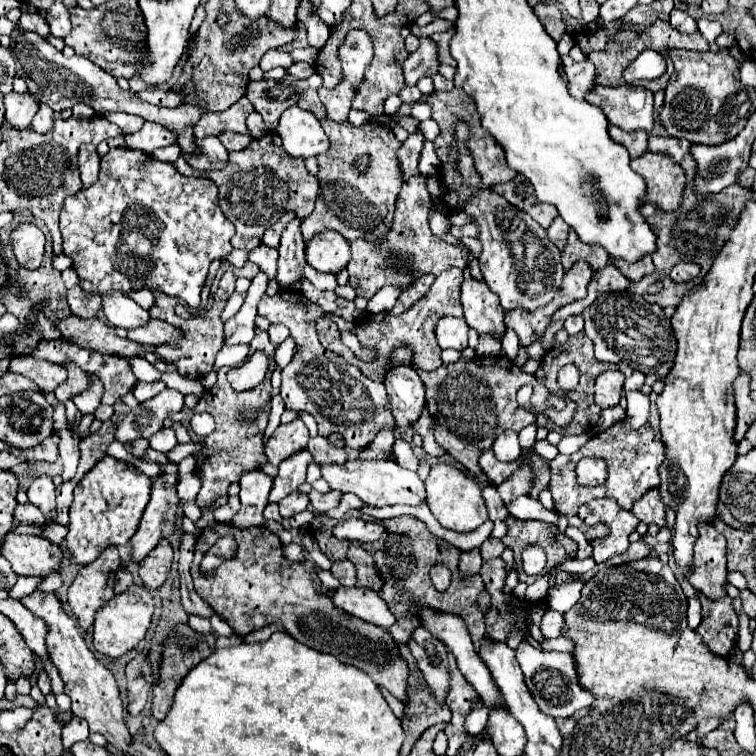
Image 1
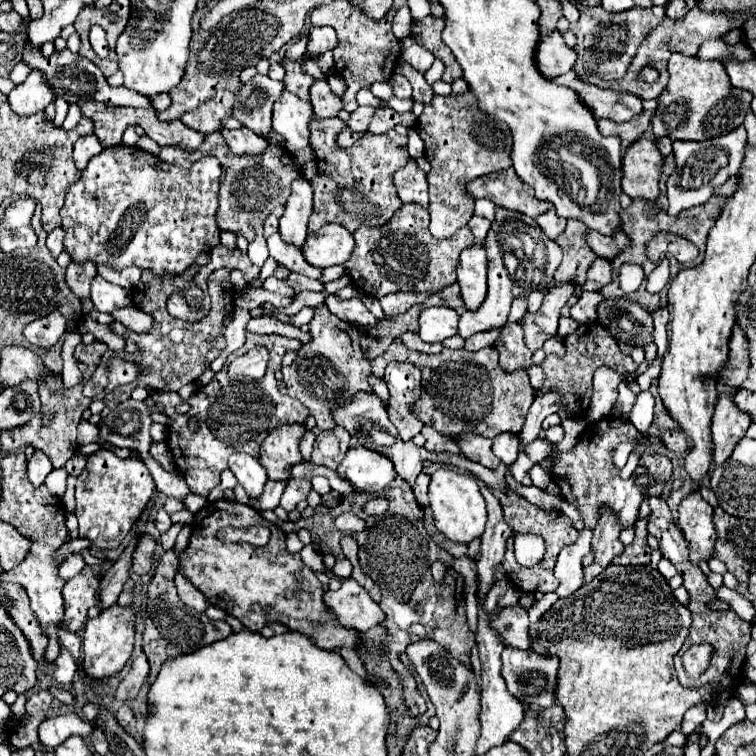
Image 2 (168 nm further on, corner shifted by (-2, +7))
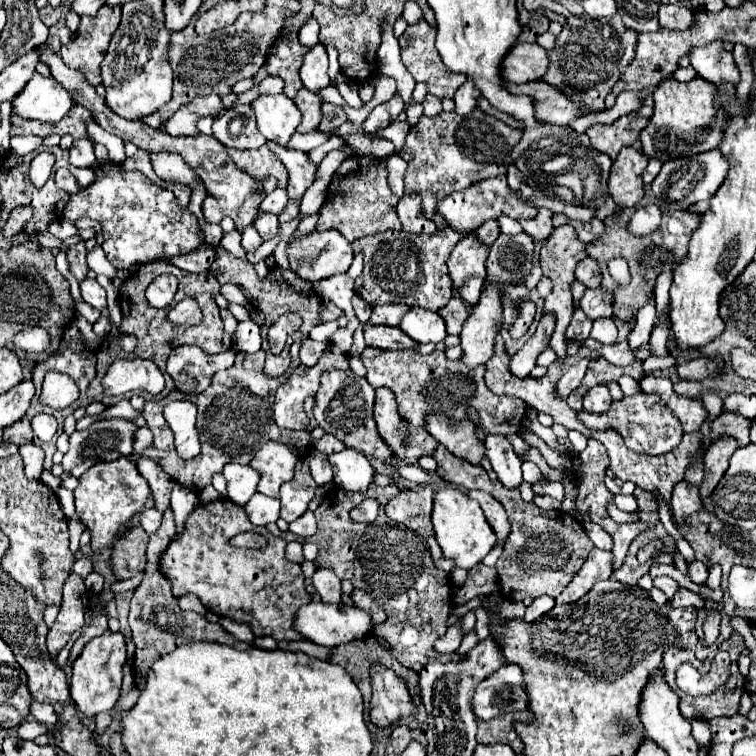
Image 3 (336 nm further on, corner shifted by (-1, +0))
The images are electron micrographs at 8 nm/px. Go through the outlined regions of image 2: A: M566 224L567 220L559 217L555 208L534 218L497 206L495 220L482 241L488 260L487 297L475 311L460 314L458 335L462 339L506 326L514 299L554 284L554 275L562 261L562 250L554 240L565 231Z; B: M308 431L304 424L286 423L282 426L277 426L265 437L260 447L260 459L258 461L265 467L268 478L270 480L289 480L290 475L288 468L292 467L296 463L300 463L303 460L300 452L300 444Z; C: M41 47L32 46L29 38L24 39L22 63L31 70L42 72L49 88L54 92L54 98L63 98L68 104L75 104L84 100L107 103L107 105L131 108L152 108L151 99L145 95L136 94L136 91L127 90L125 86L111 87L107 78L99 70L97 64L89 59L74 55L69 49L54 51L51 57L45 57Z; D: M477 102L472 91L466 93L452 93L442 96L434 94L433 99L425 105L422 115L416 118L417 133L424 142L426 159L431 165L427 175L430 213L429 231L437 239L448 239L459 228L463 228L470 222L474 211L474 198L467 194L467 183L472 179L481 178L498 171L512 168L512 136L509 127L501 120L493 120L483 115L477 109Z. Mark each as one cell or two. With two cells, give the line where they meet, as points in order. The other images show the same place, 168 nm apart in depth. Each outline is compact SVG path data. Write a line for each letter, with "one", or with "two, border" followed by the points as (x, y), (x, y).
A: two, border (535, 218), (536, 224), (548, 236), (554, 239)
B: one
C: one
D: one

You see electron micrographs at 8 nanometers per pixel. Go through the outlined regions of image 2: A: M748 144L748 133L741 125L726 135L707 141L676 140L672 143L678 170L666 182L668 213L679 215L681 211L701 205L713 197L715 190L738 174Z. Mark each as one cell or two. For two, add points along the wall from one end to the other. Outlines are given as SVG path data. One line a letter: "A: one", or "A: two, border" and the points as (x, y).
A: one

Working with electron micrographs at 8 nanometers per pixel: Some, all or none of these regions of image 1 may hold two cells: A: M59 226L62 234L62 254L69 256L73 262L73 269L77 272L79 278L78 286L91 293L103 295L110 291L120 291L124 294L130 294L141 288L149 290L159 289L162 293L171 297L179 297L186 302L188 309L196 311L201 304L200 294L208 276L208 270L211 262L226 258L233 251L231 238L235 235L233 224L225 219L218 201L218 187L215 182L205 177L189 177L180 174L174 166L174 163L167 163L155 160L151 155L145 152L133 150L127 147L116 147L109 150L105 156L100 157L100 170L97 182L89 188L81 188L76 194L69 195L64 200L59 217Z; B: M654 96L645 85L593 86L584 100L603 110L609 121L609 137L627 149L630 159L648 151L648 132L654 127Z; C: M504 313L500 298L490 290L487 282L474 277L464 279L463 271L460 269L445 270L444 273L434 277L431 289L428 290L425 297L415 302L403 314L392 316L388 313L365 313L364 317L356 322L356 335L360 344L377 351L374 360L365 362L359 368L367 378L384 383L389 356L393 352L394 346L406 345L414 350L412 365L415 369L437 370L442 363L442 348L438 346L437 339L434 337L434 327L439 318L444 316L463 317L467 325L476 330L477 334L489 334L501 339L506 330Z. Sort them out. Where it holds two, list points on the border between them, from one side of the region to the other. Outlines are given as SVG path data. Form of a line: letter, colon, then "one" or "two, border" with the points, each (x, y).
A: one
B: two, border (610, 125), (616, 125), (627, 131), (643, 129), (647, 133)
C: two, border (464, 279), (460, 283), (459, 291), (462, 316)

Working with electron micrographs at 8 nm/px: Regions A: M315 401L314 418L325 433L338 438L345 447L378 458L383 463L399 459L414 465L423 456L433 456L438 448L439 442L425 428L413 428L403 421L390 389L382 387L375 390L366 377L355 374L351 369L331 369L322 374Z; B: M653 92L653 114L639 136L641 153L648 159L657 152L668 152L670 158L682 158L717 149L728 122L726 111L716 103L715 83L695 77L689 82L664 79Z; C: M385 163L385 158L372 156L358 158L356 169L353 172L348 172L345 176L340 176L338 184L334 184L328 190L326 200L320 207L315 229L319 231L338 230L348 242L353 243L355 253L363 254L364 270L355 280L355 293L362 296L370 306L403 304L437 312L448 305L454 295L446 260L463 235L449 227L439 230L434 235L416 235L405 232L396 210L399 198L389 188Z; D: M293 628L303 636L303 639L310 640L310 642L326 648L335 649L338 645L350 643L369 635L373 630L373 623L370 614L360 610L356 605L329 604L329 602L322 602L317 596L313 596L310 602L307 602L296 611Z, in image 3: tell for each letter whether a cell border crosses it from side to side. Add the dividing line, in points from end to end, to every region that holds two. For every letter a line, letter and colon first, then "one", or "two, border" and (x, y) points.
A: two, border (375, 390), (372, 408), (373, 420), (379, 437), (387, 445), (395, 458)
B: one
C: two, border (402, 230), (388, 229), (364, 235), (352, 242)
D: one

